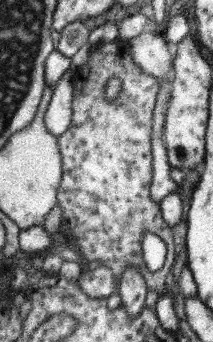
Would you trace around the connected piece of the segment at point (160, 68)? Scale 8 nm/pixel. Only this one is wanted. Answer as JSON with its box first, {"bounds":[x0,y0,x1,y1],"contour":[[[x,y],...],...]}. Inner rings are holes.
{"bounds":[128,32,172,86],"contour":[[[143,32],[131,38],[128,43],[128,50],[133,62],[147,74],[155,76],[157,86],[169,77],[167,71],[171,67],[172,55],[167,49],[166,42],[162,35]]]}

